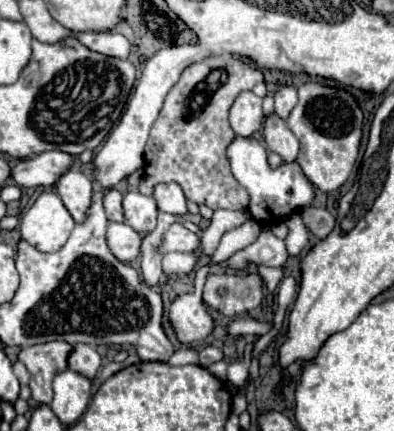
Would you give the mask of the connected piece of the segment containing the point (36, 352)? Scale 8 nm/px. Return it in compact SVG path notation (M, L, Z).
M50 341L42 345L26 347L18 353L18 359L26 365L30 371L30 389L32 399L40 405L48 405L52 401L52 379L60 371L66 371L66 357L70 355L70 349L74 349L66 341Z

